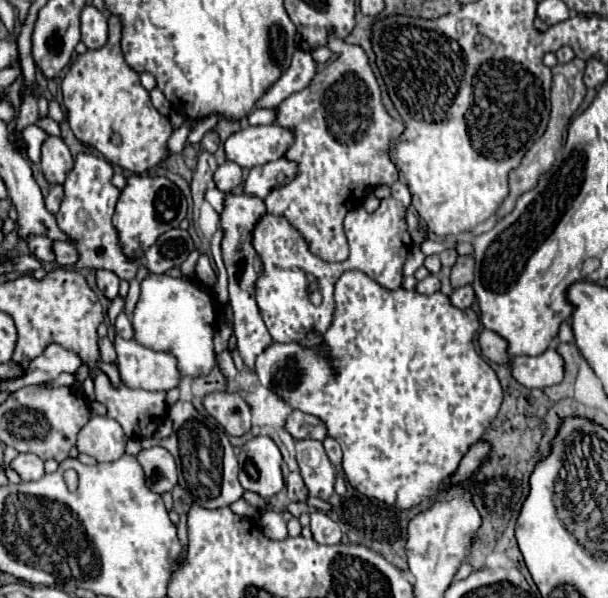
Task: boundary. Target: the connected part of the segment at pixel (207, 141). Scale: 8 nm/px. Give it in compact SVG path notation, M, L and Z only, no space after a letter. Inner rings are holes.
M209 130L209 132L203 136L201 144L203 144L203 148L205 148L207 152L213 154L213 152L217 150L217 146L219 146L219 134L217 134L215 130Z

